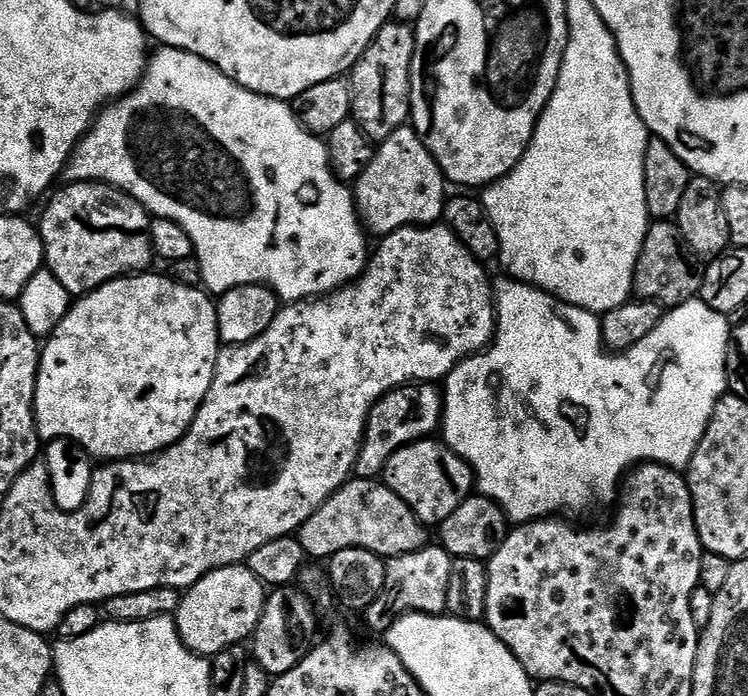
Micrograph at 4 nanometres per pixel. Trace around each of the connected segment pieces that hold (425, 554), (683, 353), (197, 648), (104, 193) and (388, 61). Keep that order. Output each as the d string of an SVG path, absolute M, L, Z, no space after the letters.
M439 546L391 557L386 563L386 586L382 594L378 594L378 598L374 598L374 602L362 613L369 630L386 634L399 616L406 616L409 612L424 612L428 616L447 613L453 559L446 549Z
M503 278L504 280L496 280L494 284L494 303L496 305L496 334L492 337L491 345L482 352L477 352L474 356L469 356L466 360L461 360L457 364L456 369L443 381L442 395L444 397L444 415L442 417L442 435L443 443L447 444L448 451L458 454L464 459L465 465L472 469L474 477L474 488L479 495L490 498L495 504L501 508L513 525L528 524L532 520L545 519L549 514L568 514L564 512L584 512L591 504L612 504L615 505L618 500L618 493L622 487L622 481L627 477L628 473L638 464L665 464L667 468L677 470L687 469L691 464L694 454L698 450L698 446L702 442L702 434L706 434L706 426L710 422L710 418L714 414L714 406L728 392L728 341L730 339L730 322L729 317L722 313L715 312L699 298L688 300L685 304L677 304L658 322L658 326L650 333L646 334L646 338L642 338L642 342L638 342L632 348L626 349L623 354L617 354L604 346L602 338L602 330L600 329L601 317L594 312L587 312L578 306L570 306L564 304L558 298L551 296L549 292L543 292L540 288L534 288L531 284L523 284L520 280L511 278Z
M231 564L207 572L181 595L174 617L182 642L191 652L211 658L235 644L244 644L262 618L266 586L244 564Z
M72 182L64 188L52 201L48 204L48 209L44 212L44 217L38 220L40 237L44 243L44 262L47 271L54 274L54 278L58 278L58 282L62 282L62 286L66 286L66 290L73 298L81 296L89 296L94 290L98 290L104 284L108 284L111 280L120 280L124 276L133 274L144 274L149 271L148 268L154 261L154 253L152 250L152 222L153 217L150 215L147 208L144 208L133 198L127 196L125 192L121 192L119 188L114 188L110 184L97 184L95 182Z
M391 19L378 30L370 46L352 67L351 119L366 130L374 142L383 142L409 123L412 115L412 55L416 49L416 29L411 23Z

